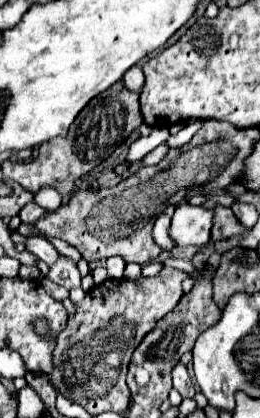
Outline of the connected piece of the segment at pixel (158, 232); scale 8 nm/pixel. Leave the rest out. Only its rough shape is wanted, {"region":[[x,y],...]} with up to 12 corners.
{"region":[[175,206],[157,216],[153,238],[167,252],[177,246],[169,236]]}

